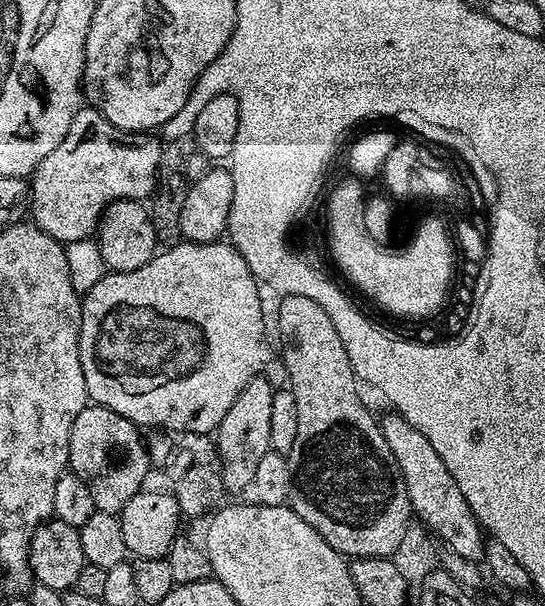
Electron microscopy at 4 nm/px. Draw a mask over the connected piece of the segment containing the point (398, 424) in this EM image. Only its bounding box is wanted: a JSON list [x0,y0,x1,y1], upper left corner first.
[382,414,485,563]

